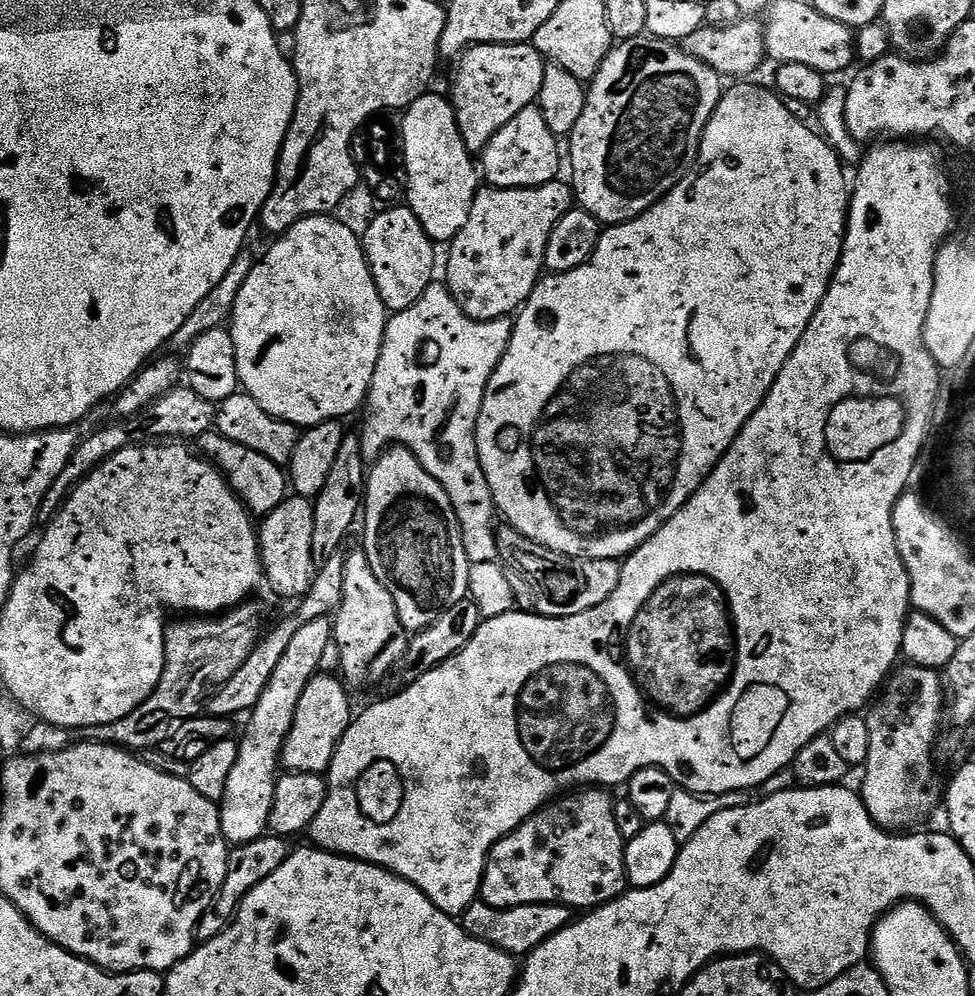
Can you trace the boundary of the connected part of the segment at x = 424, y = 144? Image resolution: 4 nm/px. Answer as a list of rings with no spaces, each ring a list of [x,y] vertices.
[[[429,90],[424,93],[424,95],[419,96],[419,98],[409,106],[409,108],[403,109],[402,119],[400,122],[400,142],[404,150],[404,159],[402,161],[402,172],[408,175],[408,180],[406,179],[406,204],[407,207],[411,208],[412,213],[418,218],[418,222],[422,222],[422,226],[426,230],[426,234],[434,242],[451,242],[454,237],[458,234],[458,230],[462,230],[462,226],[466,226],[466,218],[470,218],[470,206],[474,202],[476,193],[478,191],[478,183],[476,184],[476,176],[478,180],[478,168],[472,165],[472,160],[474,160],[473,153],[468,151],[466,142],[462,142],[462,134],[460,132],[460,127],[456,121],[456,111],[452,108],[451,99],[447,95],[439,96],[435,90]]]

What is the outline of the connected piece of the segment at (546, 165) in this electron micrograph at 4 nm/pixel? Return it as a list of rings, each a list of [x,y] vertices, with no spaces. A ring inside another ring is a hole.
[[[533,106],[510,118],[510,122],[506,122],[506,126],[502,126],[502,130],[498,130],[494,138],[490,138],[482,153],[482,176],[483,179],[485,176],[488,179],[485,181],[494,188],[537,188],[561,175],[560,156],[562,160],[561,141],[550,130],[550,126],[546,126],[546,118],[542,118],[539,107]]]

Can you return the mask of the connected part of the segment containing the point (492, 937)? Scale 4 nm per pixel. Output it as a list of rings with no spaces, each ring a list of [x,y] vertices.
[[[479,898],[468,907],[462,917],[464,929],[482,942],[490,942],[496,948],[508,952],[514,958],[527,957],[546,938],[562,930],[573,919],[573,909],[562,904],[531,904],[513,908],[495,908]]]

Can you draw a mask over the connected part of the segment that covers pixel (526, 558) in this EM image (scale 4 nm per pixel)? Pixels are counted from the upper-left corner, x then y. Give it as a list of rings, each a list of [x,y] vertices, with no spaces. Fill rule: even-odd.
[[[507,526],[496,528],[496,545],[500,548],[500,556],[512,560],[511,567],[530,581],[534,604],[536,600],[534,608],[539,615],[566,618],[582,614],[606,602],[606,598],[610,598],[610,594],[614,594],[618,586],[621,561],[563,556],[554,550],[546,550],[546,546],[538,546],[538,542],[530,542],[530,538]]]

